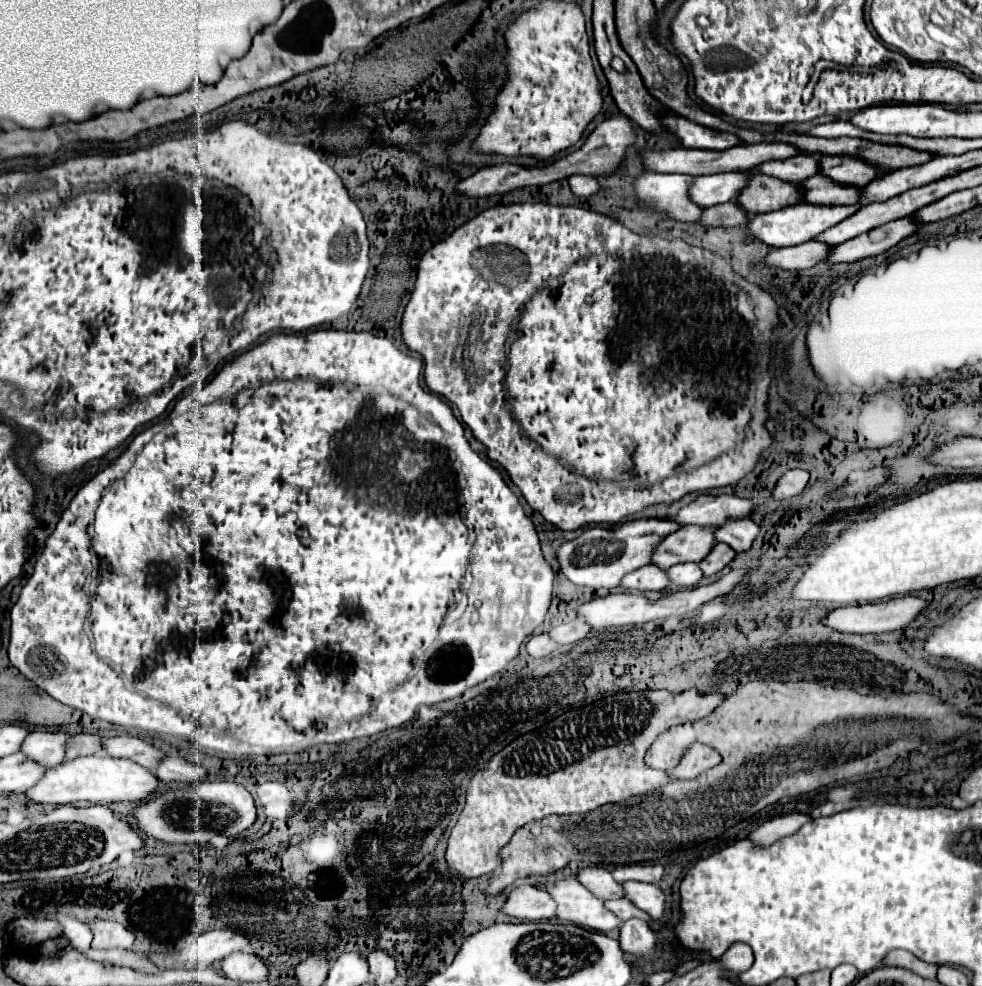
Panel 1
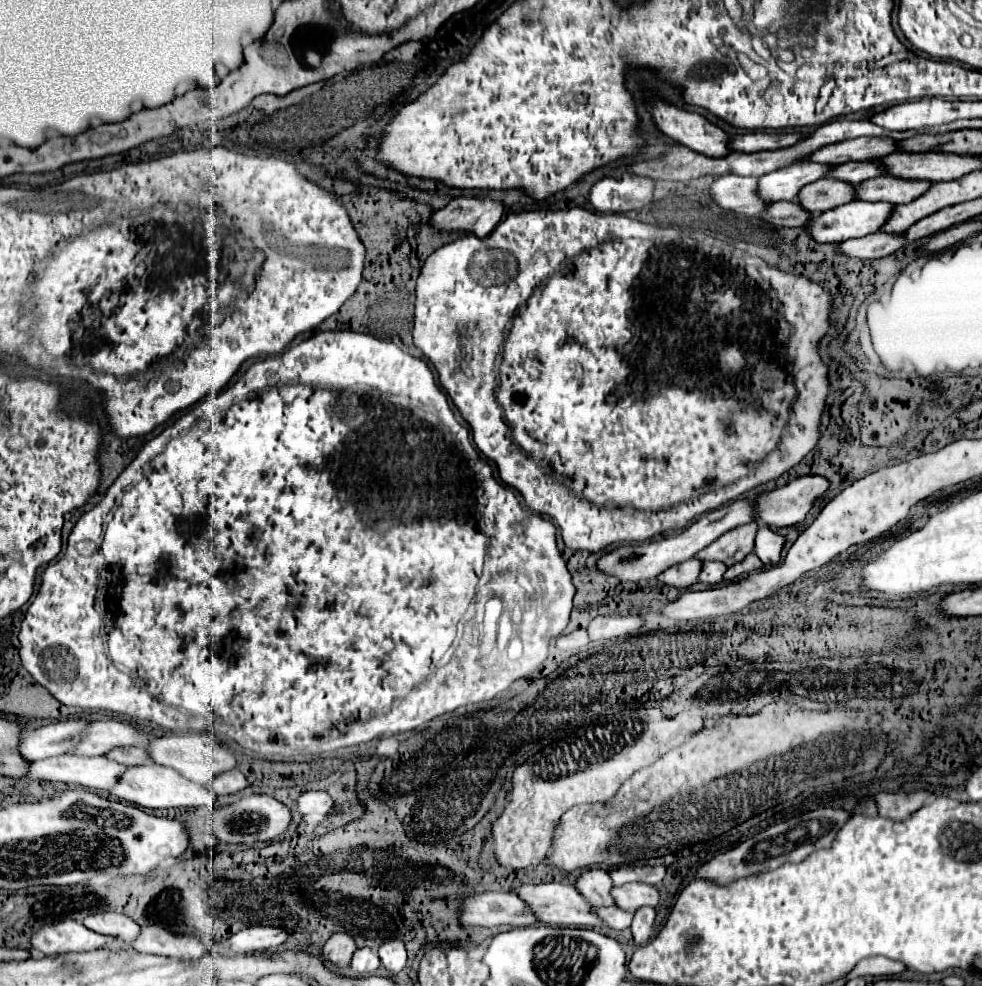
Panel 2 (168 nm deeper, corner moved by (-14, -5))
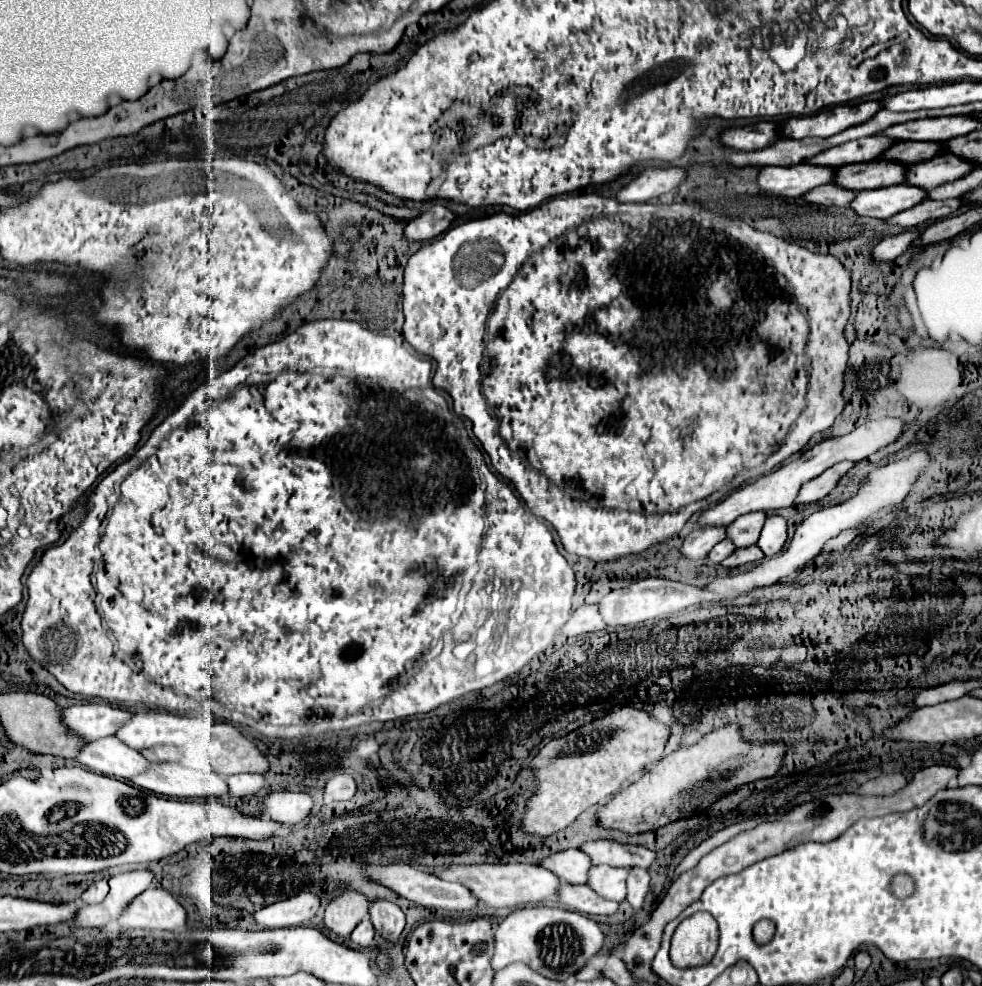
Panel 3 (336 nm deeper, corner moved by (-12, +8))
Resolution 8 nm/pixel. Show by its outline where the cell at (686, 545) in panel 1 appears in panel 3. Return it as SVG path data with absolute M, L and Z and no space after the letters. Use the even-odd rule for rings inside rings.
M747 513L741 515L737 521L733 521L727 527L727 537L735 543L735 547L749 547L755 545L759 539L759 533L763 529L767 515L765 513Z

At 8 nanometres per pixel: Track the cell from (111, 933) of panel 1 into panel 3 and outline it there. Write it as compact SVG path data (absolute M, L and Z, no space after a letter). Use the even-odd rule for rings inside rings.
M99 879L93 883L83 895L81 899L88 905L97 905L103 902L107 893L109 892L109 885L107 879Z

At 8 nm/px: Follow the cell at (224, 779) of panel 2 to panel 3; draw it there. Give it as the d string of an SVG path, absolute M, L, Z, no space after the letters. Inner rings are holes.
M255 773L231 775L231 777L227 777L227 785L229 785L229 793L233 797L253 797L253 795L259 795L267 787L265 777L255 775Z

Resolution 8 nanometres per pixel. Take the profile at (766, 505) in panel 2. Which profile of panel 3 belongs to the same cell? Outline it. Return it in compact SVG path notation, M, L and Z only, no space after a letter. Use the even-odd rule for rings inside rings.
M843 461L843 463L837 463L833 467L829 467L823 475L815 477L813 481L805 483L803 489L799 491L799 497L797 497L797 503L815 503L815 501L821 501L823 497L827 497L839 483L839 479L849 471L853 469L853 461Z

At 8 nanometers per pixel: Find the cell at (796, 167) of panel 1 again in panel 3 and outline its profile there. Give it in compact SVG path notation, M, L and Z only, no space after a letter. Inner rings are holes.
M903 141L893 145L887 153L881 155L881 159L895 159L901 163L917 163L917 161L927 161L929 157L937 157L945 153L941 149L941 143L933 141Z

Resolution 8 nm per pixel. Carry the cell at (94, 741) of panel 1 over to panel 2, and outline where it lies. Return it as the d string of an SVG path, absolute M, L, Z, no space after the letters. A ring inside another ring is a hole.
M129 746L129 748L119 748L119 750L111 750L111 754L105 754L107 758L111 758L113 762L125 764L125 766L137 766L137 764L145 764L149 762L147 752L139 746Z

